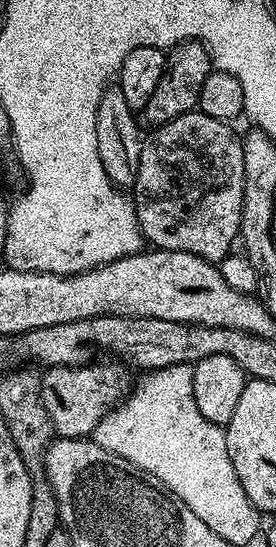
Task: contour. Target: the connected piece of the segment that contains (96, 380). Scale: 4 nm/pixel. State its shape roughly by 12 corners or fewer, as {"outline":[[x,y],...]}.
{"outline":[[120,361],[50,366],[43,408],[58,438],[89,438],[131,381]]}

